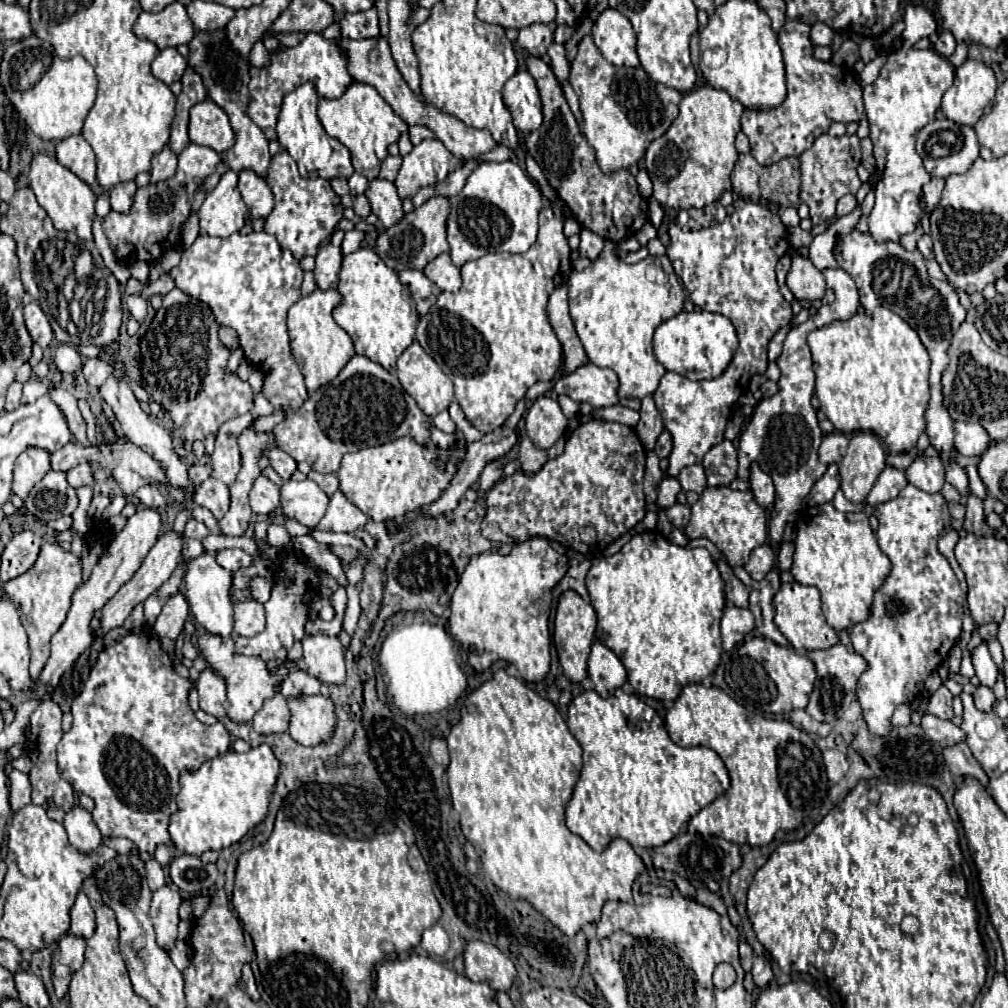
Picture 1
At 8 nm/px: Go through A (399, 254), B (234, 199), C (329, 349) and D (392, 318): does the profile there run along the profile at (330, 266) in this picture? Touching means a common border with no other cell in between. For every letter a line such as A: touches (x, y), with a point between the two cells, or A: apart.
A: apart
B: apart
C: touches (326, 289)
D: touches (339, 272)

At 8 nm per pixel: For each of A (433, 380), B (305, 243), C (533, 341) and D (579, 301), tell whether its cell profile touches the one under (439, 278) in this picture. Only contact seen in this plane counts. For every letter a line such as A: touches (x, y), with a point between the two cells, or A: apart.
A: apart
B: apart
C: touches (460, 286)
D: apart

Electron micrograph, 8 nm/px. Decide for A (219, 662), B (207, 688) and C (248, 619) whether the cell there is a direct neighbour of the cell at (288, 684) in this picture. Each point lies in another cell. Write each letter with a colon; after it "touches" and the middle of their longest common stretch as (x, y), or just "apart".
A: touches (286, 676)
B: apart
C: apart

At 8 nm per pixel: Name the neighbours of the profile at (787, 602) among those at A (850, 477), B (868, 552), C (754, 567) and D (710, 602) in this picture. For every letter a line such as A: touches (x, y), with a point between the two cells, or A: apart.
A: apart
B: touches (820, 603)
C: apart
D: apart

